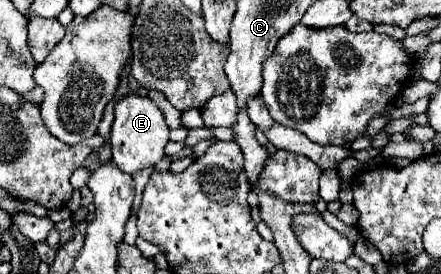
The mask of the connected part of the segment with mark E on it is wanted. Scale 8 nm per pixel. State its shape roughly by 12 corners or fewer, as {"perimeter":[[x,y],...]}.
{"perimeter":[[138,95],[114,107],[112,161],[134,175],[164,157],[168,125]]}

